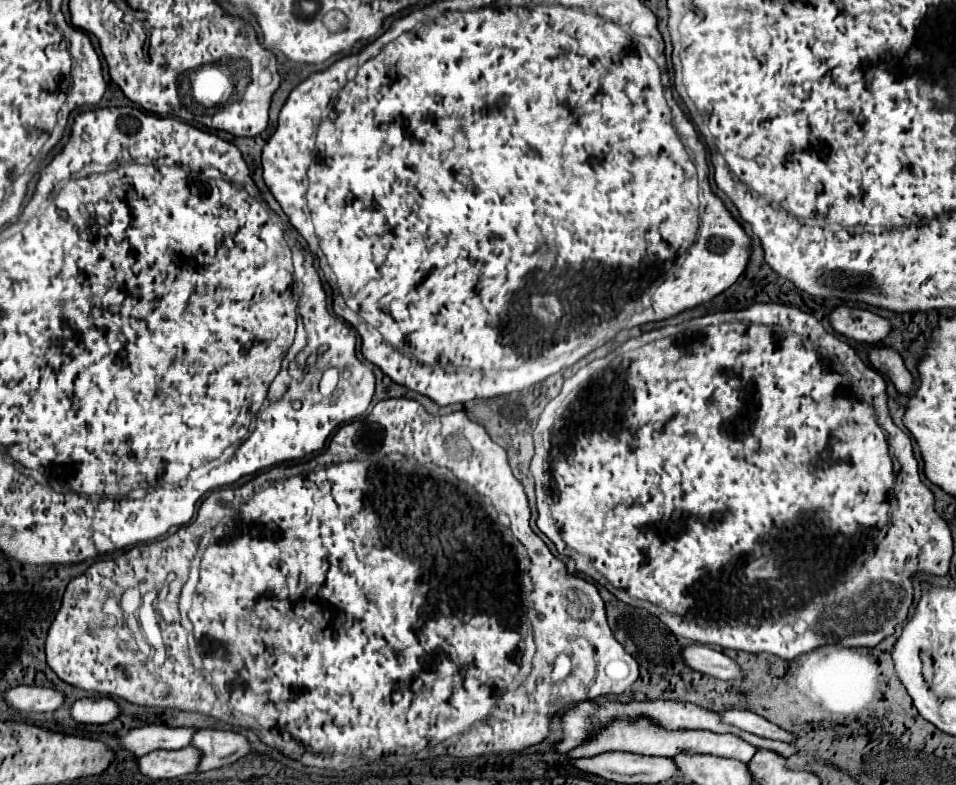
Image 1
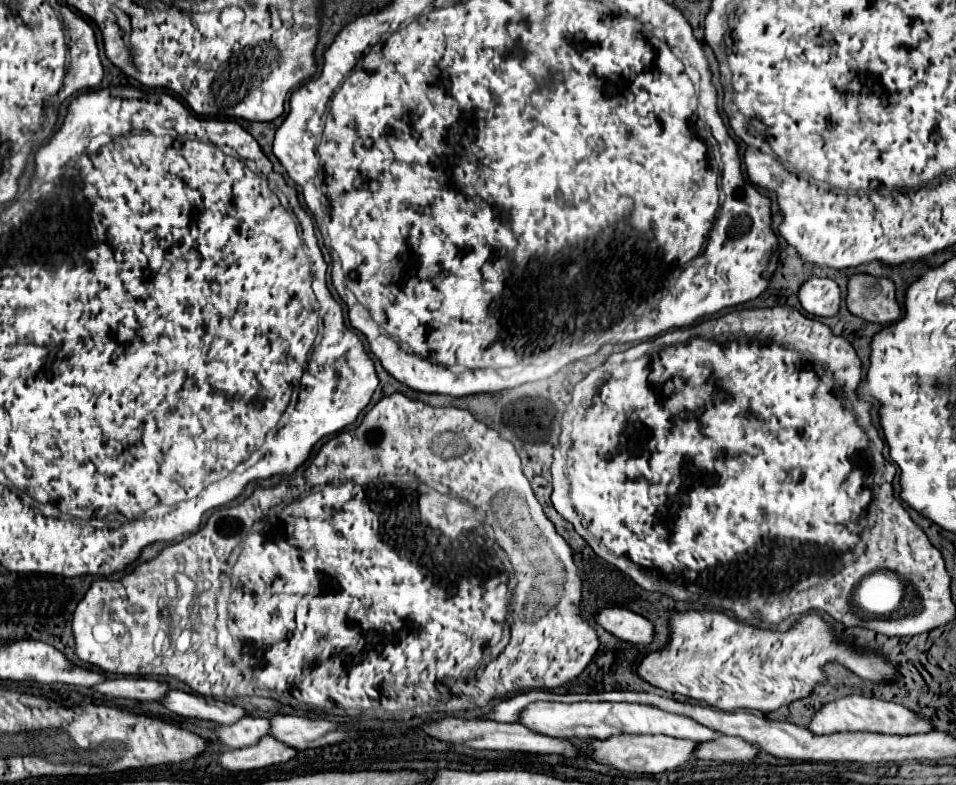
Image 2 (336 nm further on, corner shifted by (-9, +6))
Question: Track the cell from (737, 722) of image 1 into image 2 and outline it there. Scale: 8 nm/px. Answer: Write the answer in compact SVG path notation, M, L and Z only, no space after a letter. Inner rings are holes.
M845 695L837 701L825 703L809 721L807 729L815 735L827 735L827 733L841 733L841 731L871 731L871 733L887 733L887 735L913 735L913 733L929 733L931 725L917 717L913 711L903 709L897 703L881 701L875 697L863 697L863 695Z

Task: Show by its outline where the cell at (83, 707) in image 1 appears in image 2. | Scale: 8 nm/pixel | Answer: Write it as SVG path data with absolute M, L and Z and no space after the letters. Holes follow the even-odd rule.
M169 691L165 697L159 701L165 709L181 715L181 717L195 717L195 719L207 719L207 721L217 721L223 725L235 723L243 715L247 715L241 707L223 703L217 699L207 699L201 695L185 693L185 691Z

